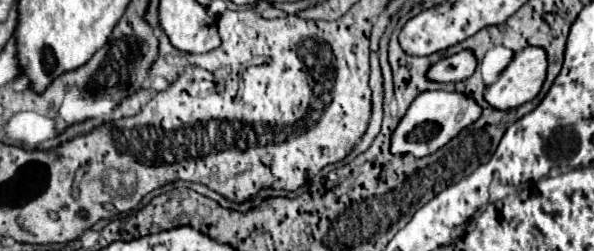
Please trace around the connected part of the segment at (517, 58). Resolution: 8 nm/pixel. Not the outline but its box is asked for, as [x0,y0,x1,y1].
[486,45,548,109]

